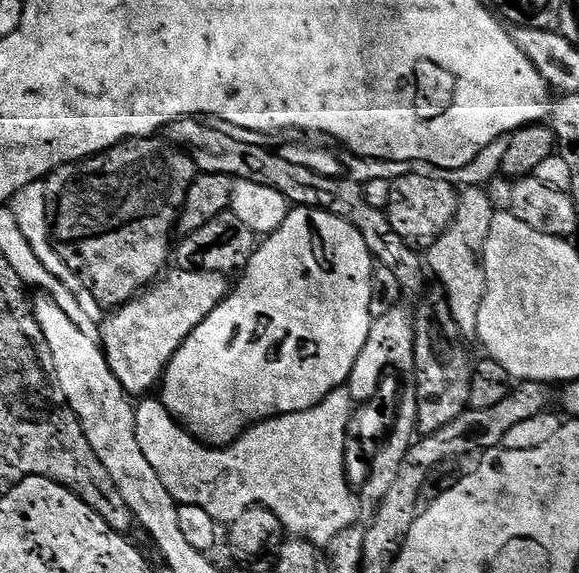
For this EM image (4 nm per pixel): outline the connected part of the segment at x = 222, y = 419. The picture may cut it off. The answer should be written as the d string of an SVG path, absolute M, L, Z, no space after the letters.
M299 206L293 209L290 209L287 220L283 220L283 224L279 229L274 232L274 234L268 235L258 245L257 251L251 256L251 260L245 265L243 273L240 275L241 283L234 285L230 289L229 293L225 295L225 298L218 302L215 309L212 310L209 315L203 319L201 323L197 325L192 332L187 336L187 340L181 343L181 346L175 352L175 356L169 362L168 368L165 370L165 376L163 379L163 387L165 386L165 391L159 394L159 397L162 402L164 402L169 413L173 415L174 418L180 420L187 427L190 434L194 438L202 441L207 446L230 446L236 438L241 437L250 426L256 426L259 422L265 422L269 418L278 418L280 414L294 414L295 412L303 412L304 410L311 409L312 406L318 406L327 395L332 392L332 390L342 389L348 383L349 373L355 368L355 360L359 360L359 352L363 352L363 344L367 344L367 336L371 332L371 324L373 323L374 317L371 312L371 280L373 279L373 268L375 265L375 259L373 253L367 248L367 244L363 240L361 233L352 226L347 220L343 220L339 215L333 213L331 210L318 210L311 206Z

